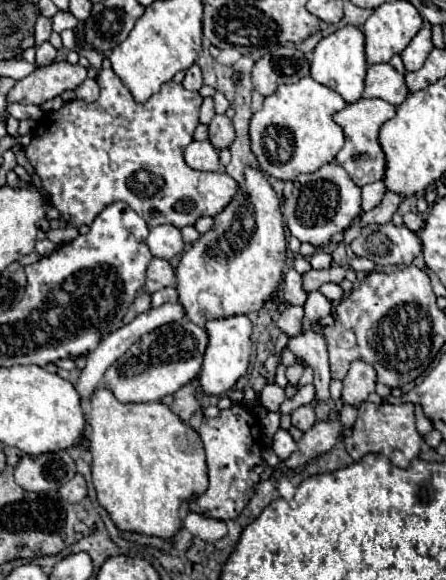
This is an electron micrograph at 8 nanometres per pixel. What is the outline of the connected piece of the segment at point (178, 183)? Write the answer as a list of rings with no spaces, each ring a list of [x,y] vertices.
[[[101,69],[97,83],[101,87],[97,101],[87,103],[75,99],[61,109],[47,113],[39,121],[33,139],[25,149],[35,173],[41,177],[51,205],[61,213],[67,225],[91,225],[95,215],[113,201],[125,201],[149,227],[171,223],[181,229],[193,225],[199,217],[215,217],[229,203],[233,191],[237,191],[237,181],[227,173],[203,173],[191,169],[183,159],[183,151],[193,141],[193,131],[199,125],[203,97],[197,91],[185,89],[181,83],[169,81],[157,95],[145,103],[137,103],[113,69]]]

